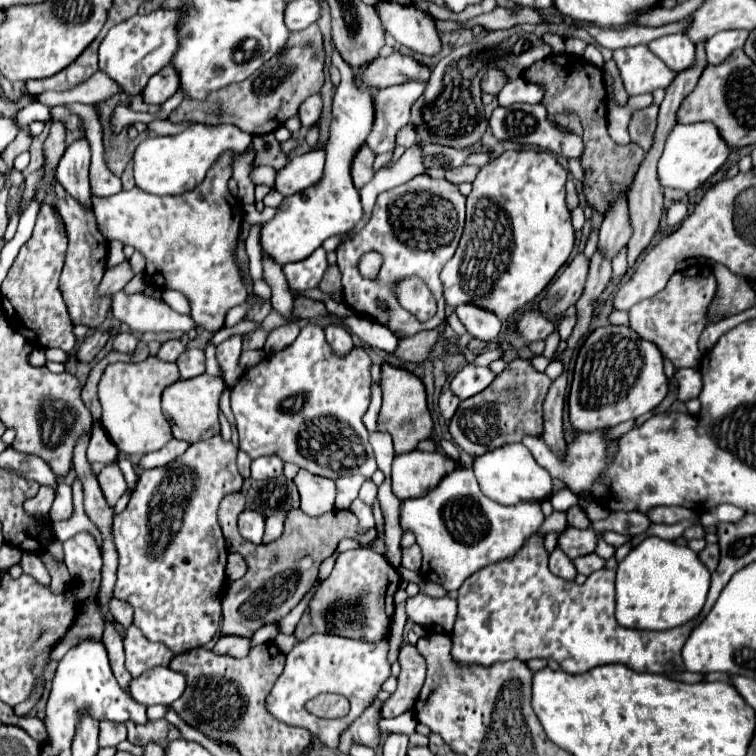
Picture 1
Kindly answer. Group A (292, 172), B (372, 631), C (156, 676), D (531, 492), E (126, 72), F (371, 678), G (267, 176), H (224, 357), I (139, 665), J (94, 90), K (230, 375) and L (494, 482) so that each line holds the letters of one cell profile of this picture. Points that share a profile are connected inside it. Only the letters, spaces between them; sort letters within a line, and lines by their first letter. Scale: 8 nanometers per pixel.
A
B
C
D L
E
F
G
H K
I
J

